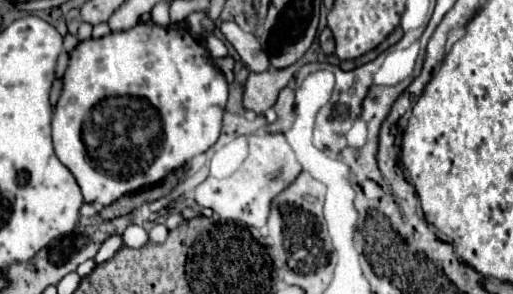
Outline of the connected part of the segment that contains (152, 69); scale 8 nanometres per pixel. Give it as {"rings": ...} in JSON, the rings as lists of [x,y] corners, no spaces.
{"rings":[[[141,21],[129,31],[109,33],[101,39],[81,41],[71,51],[71,61],[63,75],[63,93],[53,111],[53,145],[55,145],[55,153],[61,159],[61,163],[75,175],[75,179],[81,187],[81,193],[85,197],[85,203],[95,203],[95,209],[101,211],[103,207],[115,203],[125,193],[131,193],[131,191],[137,191],[141,187],[161,181],[165,175],[183,167],[189,159],[207,151],[217,141],[217,137],[221,133],[221,121],[223,121],[223,113],[225,113],[225,105],[227,105],[229,85],[227,85],[225,75],[215,67],[215,63],[203,43],[205,43],[205,39],[201,39],[201,35],[197,35],[197,33],[191,33],[183,23],[161,27],[153,21],[147,21],[147,23]]]}

